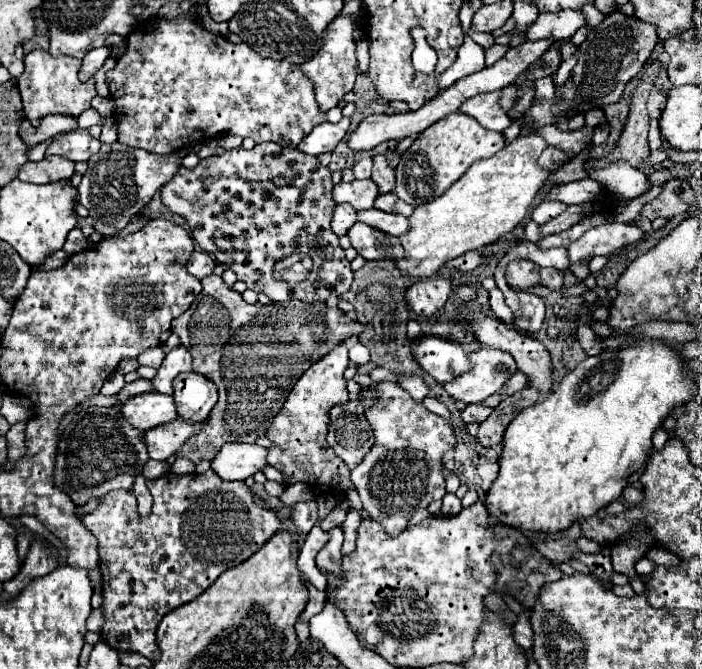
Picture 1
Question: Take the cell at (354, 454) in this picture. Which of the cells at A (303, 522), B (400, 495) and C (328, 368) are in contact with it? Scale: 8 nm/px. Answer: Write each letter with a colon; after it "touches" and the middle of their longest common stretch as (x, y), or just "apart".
A: apart
B: touches (373, 436)
C: touches (327, 433)

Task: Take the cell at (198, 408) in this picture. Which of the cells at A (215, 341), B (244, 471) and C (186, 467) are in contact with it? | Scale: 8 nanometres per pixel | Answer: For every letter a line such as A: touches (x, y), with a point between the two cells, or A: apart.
A: touches (214, 385)
B: apart
C: apart

